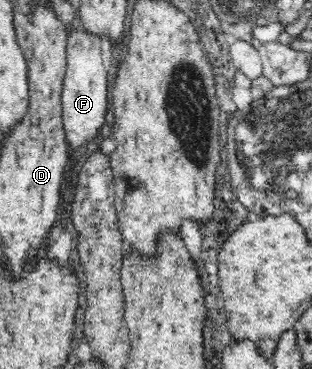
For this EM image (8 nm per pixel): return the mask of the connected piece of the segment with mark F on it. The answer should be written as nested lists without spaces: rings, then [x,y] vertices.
[[[83,26],[68,30],[66,43],[66,73],[62,84],[63,120],[65,137],[71,152],[93,141],[105,122],[107,110],[107,80],[103,66],[103,46],[97,33]]]

